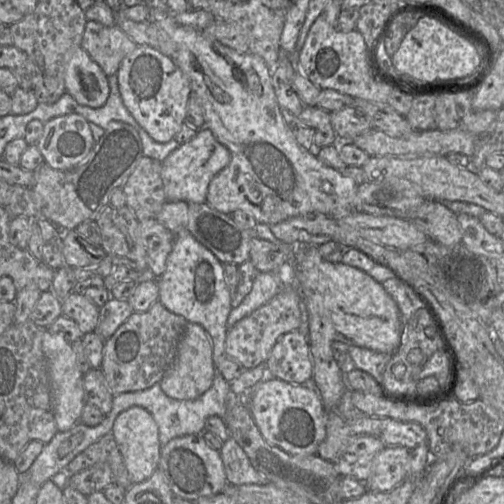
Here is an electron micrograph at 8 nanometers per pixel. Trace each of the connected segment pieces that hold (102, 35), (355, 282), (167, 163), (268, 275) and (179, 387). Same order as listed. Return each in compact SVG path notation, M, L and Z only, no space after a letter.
M88 20L80 47L108 76L115 76L122 61L139 46L117 26L106 27Z
M317 246L306 249L301 261L293 265L294 284L284 287L297 288L307 312L308 341L312 359L312 386L320 395L324 406L329 411L337 411L343 395L348 390L343 373L334 359L332 342L339 341L350 345L368 348L374 351L392 354L400 344L402 323L396 302L384 287L362 270L342 263L325 261Z
M207 127L200 128L192 140L180 144L162 161L161 176L167 201L205 203L210 181L229 160L228 149L217 141L212 131Z
M258 272L249 294L238 307L233 308L229 313L227 318L228 328L270 301L281 290L282 283L276 272Z
M188 323L178 344L173 364L159 382L163 392L177 400L193 400L205 393L212 385L216 368L213 348L208 333L195 323Z

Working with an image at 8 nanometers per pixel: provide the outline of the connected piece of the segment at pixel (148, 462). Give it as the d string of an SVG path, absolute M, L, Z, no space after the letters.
M134 406L120 413L110 433L116 441L129 477L134 484L145 481L158 469L162 445L159 441L158 426L146 409Z

